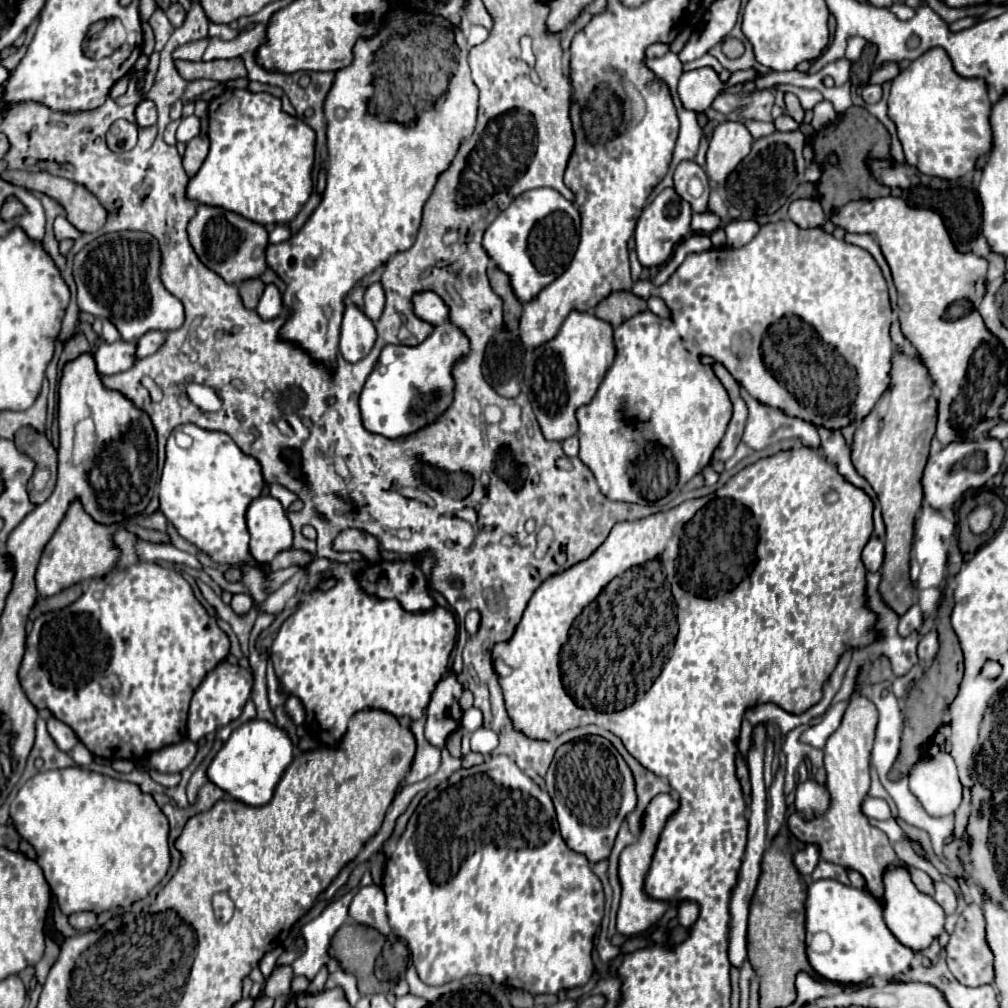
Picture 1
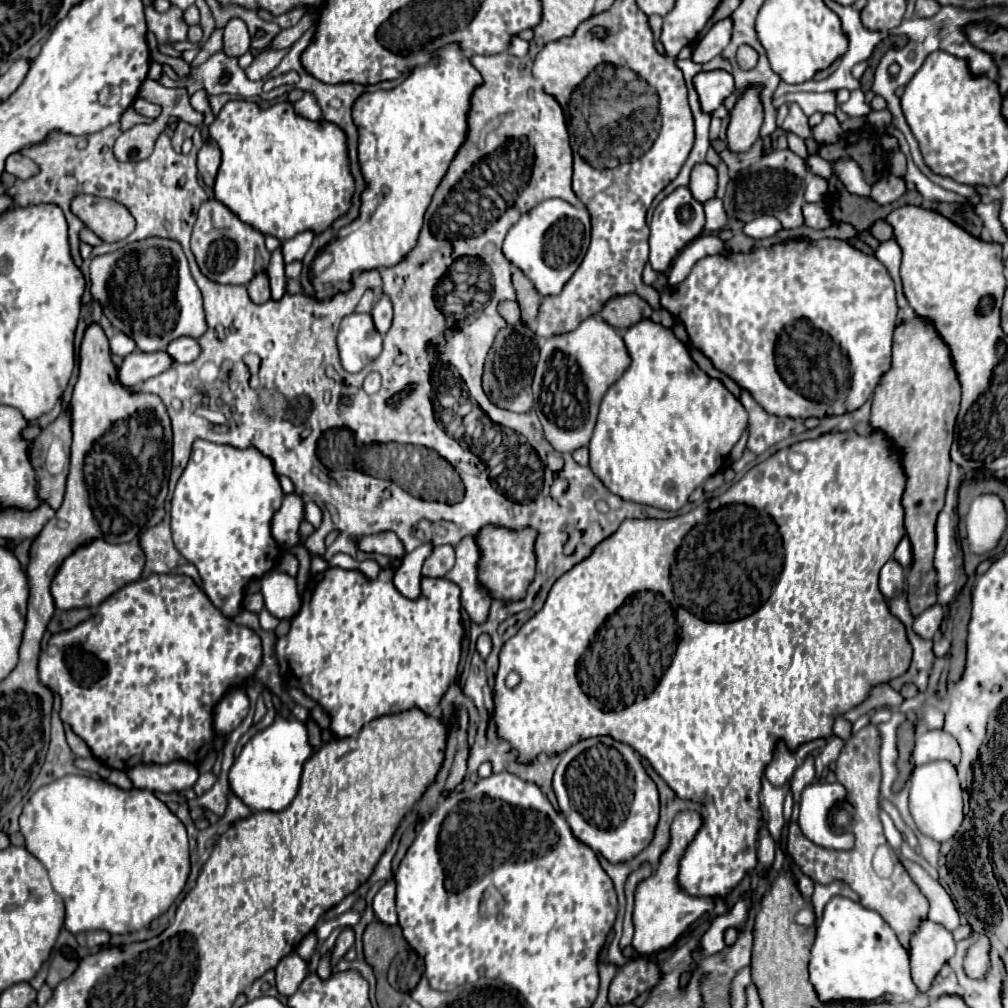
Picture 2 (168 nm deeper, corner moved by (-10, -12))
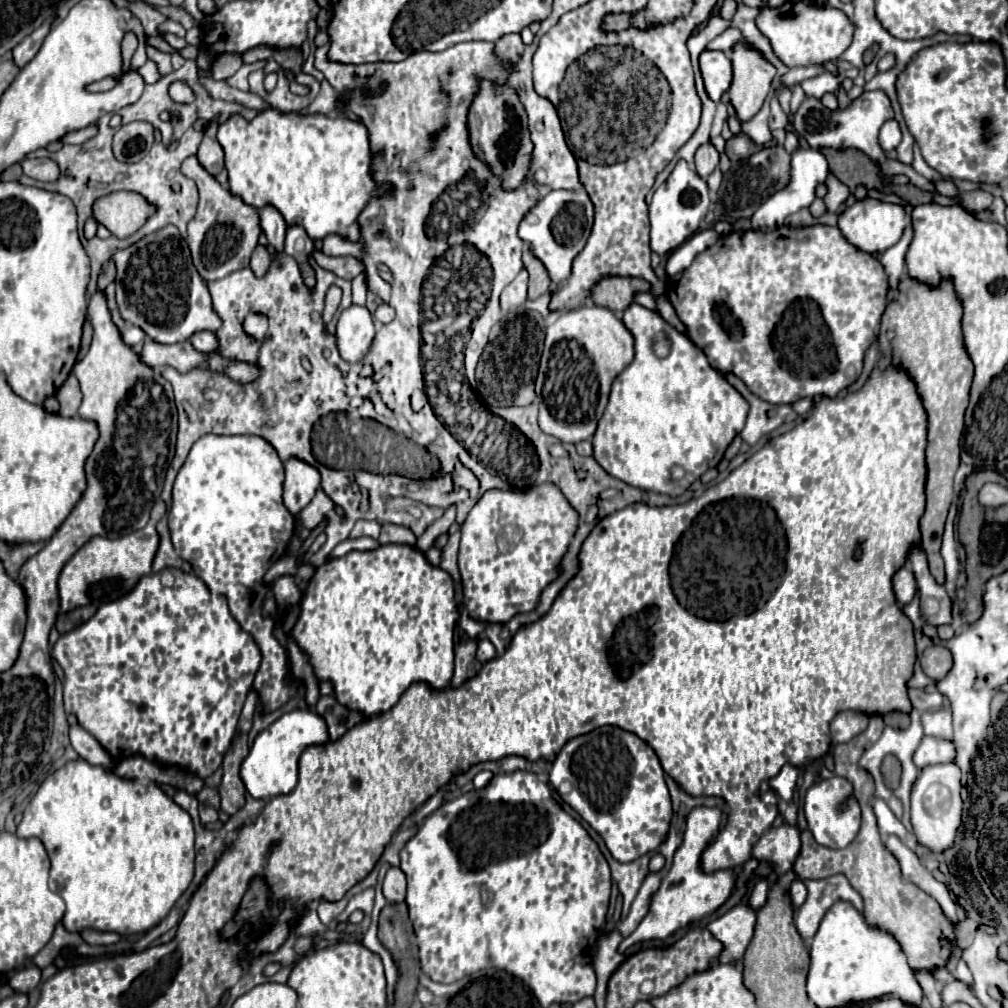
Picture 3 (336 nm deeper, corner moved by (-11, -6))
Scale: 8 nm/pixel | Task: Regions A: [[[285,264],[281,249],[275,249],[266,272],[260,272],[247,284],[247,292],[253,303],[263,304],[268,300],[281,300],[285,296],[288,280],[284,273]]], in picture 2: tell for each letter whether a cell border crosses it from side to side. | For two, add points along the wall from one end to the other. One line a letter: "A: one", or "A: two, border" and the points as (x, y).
A: two, border (266, 271), (269, 285), (271, 299)

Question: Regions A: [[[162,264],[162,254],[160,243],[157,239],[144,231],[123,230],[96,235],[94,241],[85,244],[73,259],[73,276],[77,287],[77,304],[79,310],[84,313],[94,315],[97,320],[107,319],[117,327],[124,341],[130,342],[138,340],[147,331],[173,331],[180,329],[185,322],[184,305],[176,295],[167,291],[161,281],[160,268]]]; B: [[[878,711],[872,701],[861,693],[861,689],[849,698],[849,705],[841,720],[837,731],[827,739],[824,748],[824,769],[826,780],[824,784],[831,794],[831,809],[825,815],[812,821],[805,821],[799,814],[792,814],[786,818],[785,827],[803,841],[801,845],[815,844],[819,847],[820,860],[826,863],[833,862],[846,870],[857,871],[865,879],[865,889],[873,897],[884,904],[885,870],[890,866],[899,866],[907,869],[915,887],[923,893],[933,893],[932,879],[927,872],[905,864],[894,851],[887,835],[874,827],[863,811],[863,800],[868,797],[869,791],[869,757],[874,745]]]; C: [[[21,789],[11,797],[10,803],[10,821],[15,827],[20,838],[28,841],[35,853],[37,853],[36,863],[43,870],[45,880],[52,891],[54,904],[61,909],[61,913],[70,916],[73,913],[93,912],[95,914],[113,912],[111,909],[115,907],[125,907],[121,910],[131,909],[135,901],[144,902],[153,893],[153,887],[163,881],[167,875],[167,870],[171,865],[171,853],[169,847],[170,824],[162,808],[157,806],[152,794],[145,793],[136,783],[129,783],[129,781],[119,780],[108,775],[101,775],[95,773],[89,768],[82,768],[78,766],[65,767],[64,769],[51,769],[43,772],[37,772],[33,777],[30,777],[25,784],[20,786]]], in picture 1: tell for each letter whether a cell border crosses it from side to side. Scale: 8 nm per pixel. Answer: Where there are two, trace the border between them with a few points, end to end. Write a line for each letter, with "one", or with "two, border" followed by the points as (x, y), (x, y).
A: one
B: one
C: one

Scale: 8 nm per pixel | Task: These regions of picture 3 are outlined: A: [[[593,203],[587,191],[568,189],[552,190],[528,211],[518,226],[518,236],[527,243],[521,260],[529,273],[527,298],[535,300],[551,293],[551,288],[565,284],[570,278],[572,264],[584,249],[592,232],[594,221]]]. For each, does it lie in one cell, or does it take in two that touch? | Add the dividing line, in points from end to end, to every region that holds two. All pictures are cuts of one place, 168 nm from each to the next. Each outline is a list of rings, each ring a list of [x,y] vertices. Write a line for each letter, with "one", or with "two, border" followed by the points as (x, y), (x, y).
A: two, border (527, 247), (543, 264), (553, 284)

